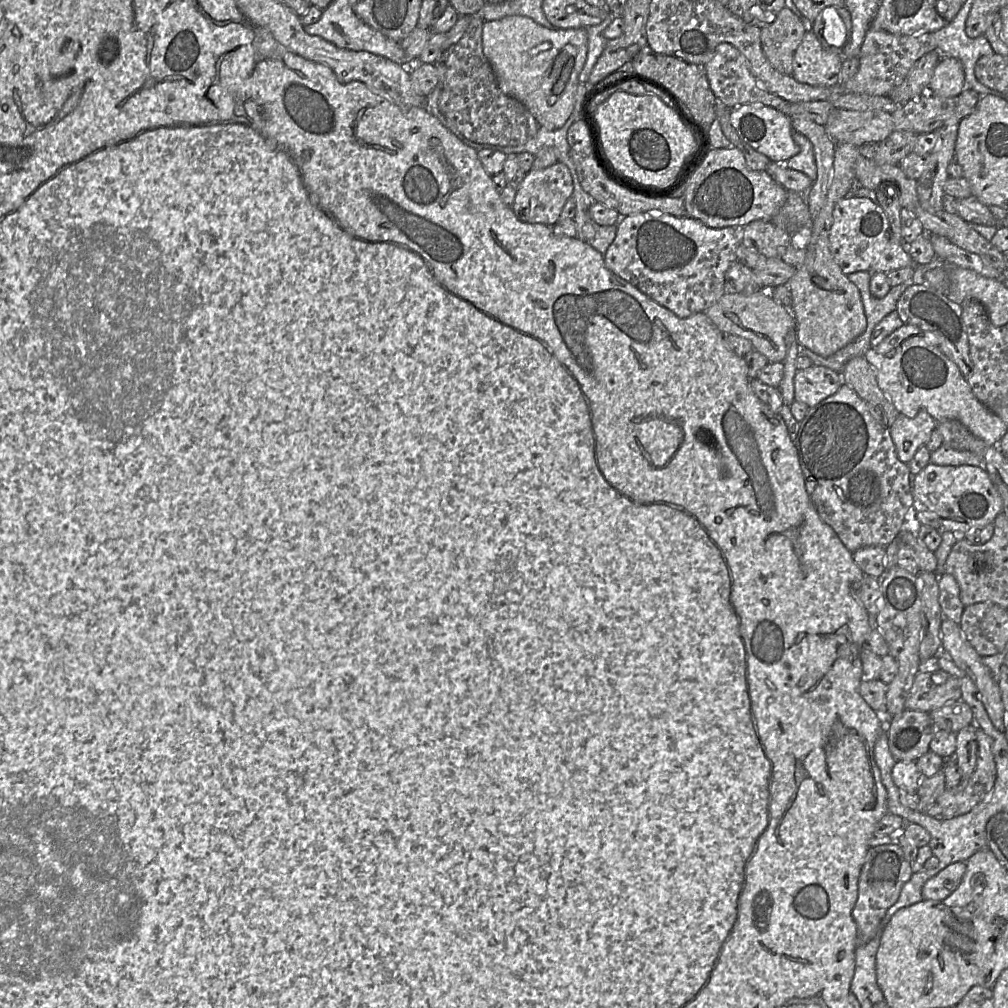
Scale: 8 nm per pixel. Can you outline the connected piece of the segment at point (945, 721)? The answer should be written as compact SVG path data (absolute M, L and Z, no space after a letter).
M961 699L947 702L929 712L929 715L938 729L955 733L974 723L970 707Z

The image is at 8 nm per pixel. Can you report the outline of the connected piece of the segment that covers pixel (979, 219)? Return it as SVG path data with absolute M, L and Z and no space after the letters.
M944 193L942 203L946 212L956 214L969 223L1000 226L1001 221L997 220L989 207L982 204L974 195L958 199Z

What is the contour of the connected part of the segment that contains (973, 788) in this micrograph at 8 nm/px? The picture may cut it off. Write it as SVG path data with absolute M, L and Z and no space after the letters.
M977 727L976 736L978 743L976 767L968 779L961 778L957 786L945 788L937 797L936 802L941 807L941 817L936 818L951 819L969 812L994 786L997 771L991 748L992 740L979 727Z

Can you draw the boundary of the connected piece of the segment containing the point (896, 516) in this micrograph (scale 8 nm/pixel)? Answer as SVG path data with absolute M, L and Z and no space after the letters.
M843 384L840 389L833 395L827 397L814 407L809 407L806 417L799 422L799 430L795 439L795 446L798 451L799 461L803 472L806 490L814 504L820 518L828 524L838 535L842 543L852 553L856 550L868 546L887 546L895 539L899 539L900 533L910 527L912 513L918 506L912 491L912 482L914 479L907 463L898 459L896 448L892 440L890 429L881 424L869 410L868 404L857 394L849 385Z

